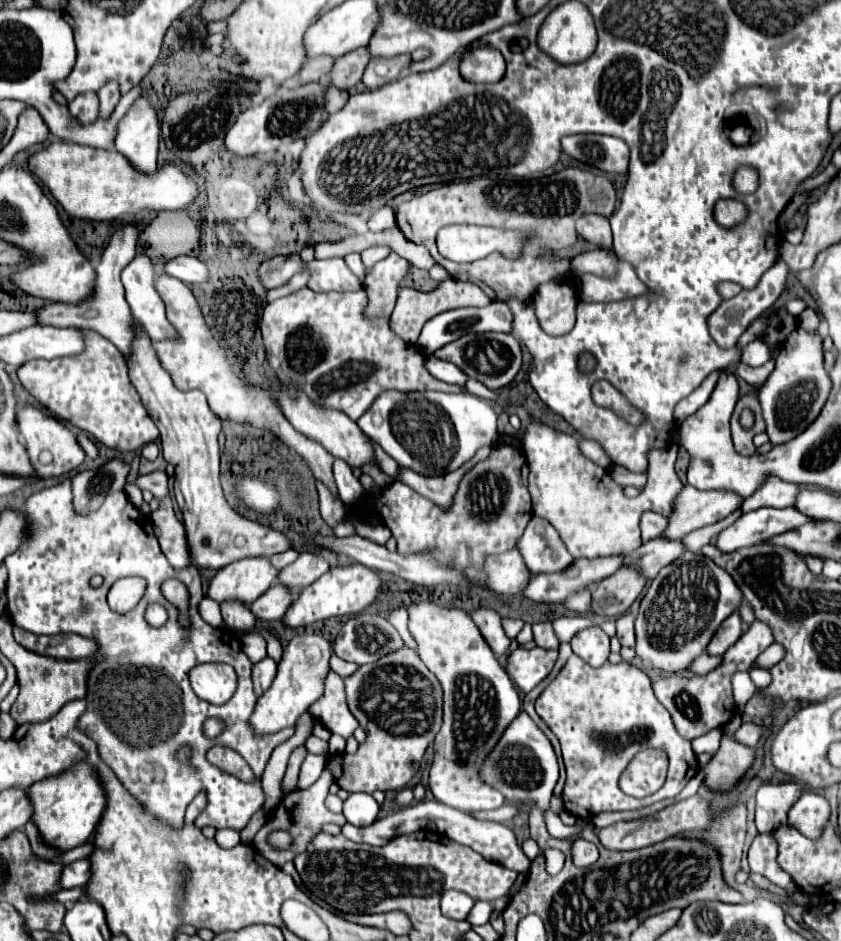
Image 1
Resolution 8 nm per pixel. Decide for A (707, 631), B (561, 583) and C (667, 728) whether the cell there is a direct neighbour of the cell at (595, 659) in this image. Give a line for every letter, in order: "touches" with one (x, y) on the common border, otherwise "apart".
A: apart
B: apart
C: touches (586, 661)

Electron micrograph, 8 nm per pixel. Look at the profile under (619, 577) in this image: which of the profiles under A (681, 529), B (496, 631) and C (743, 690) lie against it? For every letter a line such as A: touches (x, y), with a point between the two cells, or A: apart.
A: apart
B: apart
C: apart

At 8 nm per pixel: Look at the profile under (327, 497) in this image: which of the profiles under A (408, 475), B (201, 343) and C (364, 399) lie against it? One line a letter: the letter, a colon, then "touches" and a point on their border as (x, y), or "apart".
A: apart
B: touches (325, 484)
C: apart

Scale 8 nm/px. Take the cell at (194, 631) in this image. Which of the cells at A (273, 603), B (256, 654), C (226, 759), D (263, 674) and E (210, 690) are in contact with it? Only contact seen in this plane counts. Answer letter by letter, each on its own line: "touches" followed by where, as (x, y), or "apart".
A: apart
B: touches (244, 650)
C: touches (227, 771)
D: touches (252, 681)
E: touches (212, 663)

